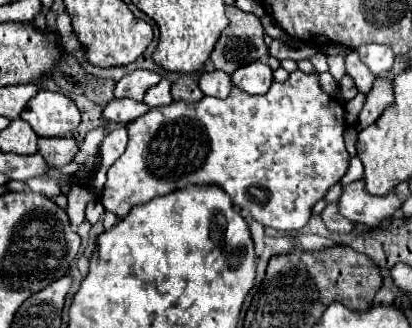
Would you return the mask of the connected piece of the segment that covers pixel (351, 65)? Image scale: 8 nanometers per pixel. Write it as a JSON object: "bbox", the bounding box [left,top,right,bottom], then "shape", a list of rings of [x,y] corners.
{"bbox":[345,51,375,95],"shape":[[[355,51],[345,57],[345,67],[347,67],[347,73],[353,77],[359,93],[367,95],[367,93],[371,91],[371,85],[373,85],[375,77],[373,77],[373,73],[369,73],[369,69],[361,63],[361,59],[359,59],[359,55],[357,55]]]}

